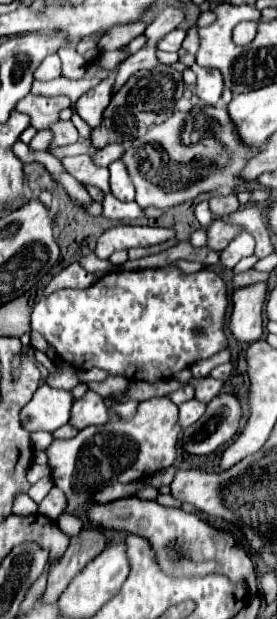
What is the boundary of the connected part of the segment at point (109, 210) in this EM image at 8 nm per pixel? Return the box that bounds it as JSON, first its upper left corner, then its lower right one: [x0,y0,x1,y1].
[101,193,143,221]

